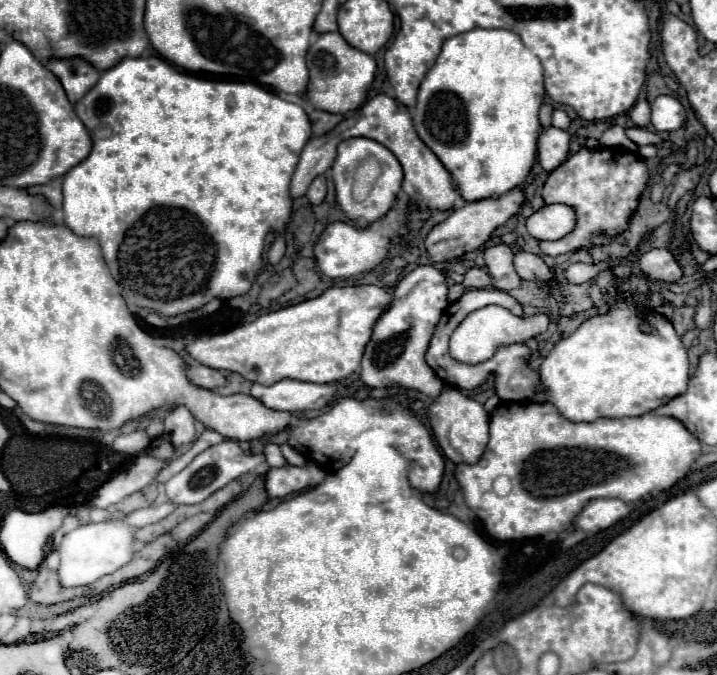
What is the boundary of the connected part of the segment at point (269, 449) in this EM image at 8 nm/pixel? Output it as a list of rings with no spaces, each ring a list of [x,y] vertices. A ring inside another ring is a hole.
[[[266,442],[266,448],[264,448],[264,454],[266,454],[266,462],[270,468],[282,468],[282,466],[288,466],[286,458],[282,456],[278,444],[272,444],[272,442]]]

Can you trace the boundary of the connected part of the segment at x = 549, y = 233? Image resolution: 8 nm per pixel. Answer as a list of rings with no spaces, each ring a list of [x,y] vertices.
[[[550,204],[526,220],[526,230],[536,240],[558,240],[574,228],[574,210],[562,204]]]

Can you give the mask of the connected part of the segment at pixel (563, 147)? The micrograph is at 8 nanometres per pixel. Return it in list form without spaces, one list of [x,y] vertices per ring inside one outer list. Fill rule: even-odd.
[[[554,126],[542,128],[536,144],[540,166],[546,172],[556,170],[568,158],[568,144],[570,144],[570,134],[566,130],[560,130]]]

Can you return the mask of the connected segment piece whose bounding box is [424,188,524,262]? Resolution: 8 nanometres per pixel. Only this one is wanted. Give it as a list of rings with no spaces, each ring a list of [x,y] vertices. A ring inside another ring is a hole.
[[[512,188],[510,192],[506,192],[502,196],[490,196],[484,200],[466,202],[462,208],[454,210],[444,222],[434,226],[432,232],[428,234],[424,244],[426,244],[426,252],[428,252],[430,260],[432,262],[452,260],[452,258],[460,258],[468,252],[482,248],[486,244],[486,240],[490,238],[490,234],[520,210],[522,202],[524,202],[524,192],[520,188]]]

